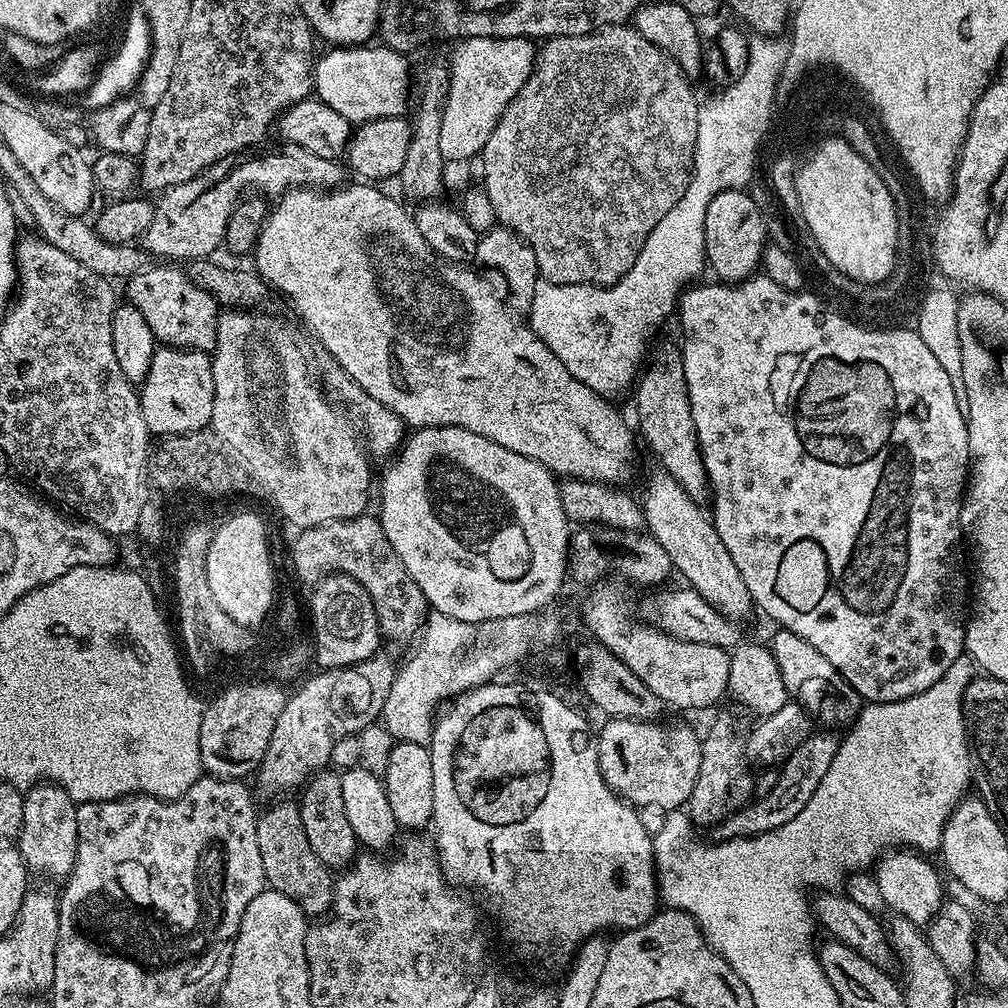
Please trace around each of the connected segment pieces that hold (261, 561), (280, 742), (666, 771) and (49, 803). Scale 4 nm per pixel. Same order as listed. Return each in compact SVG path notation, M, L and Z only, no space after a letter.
M249 510L229 515L224 521L226 521L225 524L218 527L207 559L206 573L210 582L210 588L213 590L215 601L218 602L218 605L222 606L223 610L234 622L240 623L242 627L249 630L256 630L256 627L267 616L269 619L270 613L273 611L274 605L278 600L276 576L272 573L274 565L267 546L267 527L265 522L260 521Z
M377 654L371 660L348 665L345 668L316 670L316 673L295 693L289 695L286 706L282 706L282 714L278 714L278 722L274 725L274 734L270 734L270 746L258 769L260 784L268 792L288 794L291 788L299 789L307 784L310 777L329 767L328 759L336 748L336 740L343 736L355 737L363 728L377 723L384 711L386 697L390 694L390 686L394 686L394 678L398 671L397 661L392 661L384 654Z
M605 719L596 749L602 778L617 796L637 809L680 810L698 782L701 737L688 728L650 720Z
M51 782L33 784L24 792L24 805L22 806L22 830L18 837L18 847L25 866L29 873L40 875L40 878L52 878L48 876L60 876L66 878L72 872L74 858L78 850L78 814L77 803L66 794L58 785Z

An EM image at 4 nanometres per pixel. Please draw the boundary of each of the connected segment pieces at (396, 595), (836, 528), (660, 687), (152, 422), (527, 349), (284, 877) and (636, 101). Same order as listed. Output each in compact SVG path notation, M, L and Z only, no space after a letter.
M372 514L354 519L335 520L318 527L301 529L290 544L290 564L308 586L318 584L325 575L348 575L365 588L375 606L381 635L385 639L404 642L417 637L430 614L428 600L386 538L379 517Z
M757 274L757 275L755 275L755 276L750 276L750 277L748 277L748 279L747 279L747 280L741 280L741 281L740 281L740 283L738 283L738 284L730 284L730 283L727 283L727 282L711 282L711 283L712 283L712 284L704 284L704 283L705 283L705 282L700 282L700 283L697 283L697 284L696 284L696 285L695 285L695 286L692 286L692 287L689 287L689 288L688 288L688 289L687 289L687 291L685 291L685 292L684 292L684 293L683 293L683 295L681 295L681 297L680 297L680 299L679 299L679 301L678 301L678 317L679 317L679 316L680 316L680 336L681 336L681 338L682 338L682 339L684 339L684 344L683 344L683 343L682 343L682 351L683 351L683 353L684 353L684 369L685 369L685 370L686 370L686 390L687 390L687 391L688 391L688 393L689 393L689 394L690 394L690 414L692 414L692 415L693 415L693 418L694 418L694 427L695 427L695 429L696 429L696 431L697 431L697 438L698 438L698 446L699 446L699 447L700 447L700 450L701 450L701 456L702 456L702 458L703 458L703 459L704 459L704 464L705 464L705 472L706 472L706 474L707 474L707 475L708 475L708 482L709 482L709 485L710 485L710 501L711 501L711 500L712 500L712 508L713 508L713 512L710 512L710 519L711 519L711 521L712 521L712 524L713 524L713 525L714 525L714 526L715 526L715 527L716 527L716 529L717 529L717 530L718 530L718 538L722 538L722 543L723 543L723 544L725 544L725 546L726 546L726 550L727 550L727 551L728 551L728 553L729 553L729 554L730 554L730 558L734 558L734 566L738 566L738 574L742 574L742 582L746 582L746 590L750 590L750 594L751 594L751 595L752 595L752 603L753 603L753 605L755 605L755 607L756 607L756 608L757 608L757 609L759 609L759 611L760 611L760 608L761 608L761 610L762 610L762 611L764 611L764 612L765 612L765 614L766 614L766 615L768 615L768 616L769 616L769 618L770 618L770 619L772 619L772 620L773 620L773 622L774 622L774 623L776 623L776 626L779 626L779 627L780 627L780 628L785 628L785 629L786 629L786 630L790 630L790 631L791 631L791 632L793 632L793 633L794 633L794 634L798 634L798 638L806 638L806 642L810 642L810 646L814 646L814 650L819 650L819 652L821 652L821 654L823 654L823 655L824 655L824 657L826 657L826 658L827 658L827 659L828 659L828 660L829 660L829 662L830 662L830 666L834 666L834 667L835 667L835 668L836 668L836 669L837 669L837 670L838 670L838 671L839 671L839 672L840 672L840 673L841 673L841 674L842 674L842 678L843 678L843 679L844 679L844 681L845 681L845 682L846 682L846 683L847 683L847 684L848 684L848 685L850 685L850 686L851 686L851 688L853 688L853 690L855 690L855 692L856 692L856 693L858 693L858 694L859 694L859 695L860 695L860 697L861 697L861 698L863 698L863 699L864 699L864 700L865 700L865 701L868 701L868 702L871 702L871 703L873 703L873 704L881 704L881 703L882 703L882 702L894 702L894 701L895 701L895 700L901 700L901 699L902 699L902 698L910 698L910 697L911 697L911 696L913 696L913 695L914 695L914 694L922 694L922 690L930 690L930 686L934 686L934 682L938 682L938 681L939 681L939 680L940 680L940 679L941 679L941 678L942 678L942 674L946 674L946 670L950 670L950 666L954 666L954 662L955 662L955 661L956 661L956 660L957 660L957 659L958 659L958 657L959 657L959 656L963 656L963 655L965 655L965 652L966 652L966 649L965 649L965 646L964 646L964 629L965 629L965 627L966 627L966 605L967 605L967 604L968 604L968 603L969 603L969 600L970 600L970 576L969 576L969 573L968 573L968 576L967 576L967 574L966 574L966 573L964 573L964 552L965 552L965 556L966 556L966 544L965 544L965 541L964 541L964 540L963 540L963 539L962 539L962 529L961 529L961 526L960 526L960 508L961 508L961 507L962 507L962 506L963 506L963 504L964 504L964 494L965 494L965 491L966 491L966 485L967 485L967 482L968 482L968 478L969 478L969 475L970 475L970 457L969 457L969 455L968 455L968 421L967 421L967 419L966 419L966 412L965 412L965 409L964 409L964 408L963 408L963 407L962 407L962 405L960 405L960 403L959 403L959 402L958 402L958 398L954 398L954 385L953 385L953 384L952 384L952 383L950 383L950 378L949 378L949 376L947 376L947 374L946 374L946 370L942 370L942 366L941 366L941 364L939 364L939 362L938 362L938 358L934 358L934 353L933 353L933 352L932 352L932 351L931 351L931 350L930 350L930 349L929 349L929 348L927 348L927 347L926 347L926 342L922 342L922 338L921 338L921 337L920 337L920 334L919 334L919 332L917 332L917 331L915 331L915 330L913 330L913 329L912 329L912 328L911 328L911 327L908 327L908 326L899 326L899 327L891 327L891 326L889 326L889 327L869 327L869 326L865 326L865 325L863 325L863 324L861 324L861 323L859 323L859 322L857 322L857 321L856 321L856 320L855 320L855 319L852 319L852 318L849 318L849 317L848 317L848 316L847 316L847 315L844 315L844 314L841 314L841 313L840 313L840 312L839 312L839 311L836 311L836 310L833 310L833 309L832 309L832 308L831 308L831 307L829 307L829 308L830 308L830 309L828 309L828 308L827 308L827 306L826 306L826 305L824 305L824 304L823 304L823 302L822 302L822 301L820 301L820 300L819 300L819 298L818 298L818 297L816 297L816 296L811 296L811 294L810 294L810 293L808 293L808 290L801 290L801 291L799 291L799 292L791 292L791 291L790 291L790 290L786 290L786 289L785 289L785 288L783 288L783 287L782 287L782 286L778 286L778 282L774 282L774 281L773 281L773 280L772 280L772 279L771 279L771 278L770 278L770 277L768 277L768 276L767 276L767 275L766 275L766 274Z
M602 582L592 590L594 593L594 604L606 604L606 627L591 625L590 628L591 635L595 638L595 641L610 649L612 653L615 654L618 659L620 659L620 661L626 658L626 660L628 660L626 666L628 666L630 670L633 671L634 674L636 674L638 678L640 678L642 682L644 682L646 686L658 696L658 698L664 701L665 705L672 707L673 704L673 706L676 708L708 708L711 706L711 704L718 703L723 696L726 696L726 693L728 692L728 679L730 678L730 655L727 651L725 651L725 649L719 648L716 645L702 645L699 642L680 641L678 638L672 637L666 632L662 631L657 626L644 622L640 624L638 621L634 620L632 612L628 606L628 602L621 590L618 587L608 583L609 582Z
M171 346L157 347L150 374L146 374L143 384L139 385L138 395L142 418L153 437L166 437L176 431L211 424L214 374L209 353Z
M368 182L356 183L360 184L349 183L331 190L294 188L291 192L284 193L269 211L254 249L254 268L260 279L273 289L276 287L293 304L301 318L308 323L309 330L320 339L321 346L336 359L335 365L349 377L360 392L365 392L365 397L394 410L394 414L398 414L409 429L458 426L462 430L482 434L482 438L490 438L490 442L498 442L498 446L506 446L506 450L514 450L514 454L522 454L538 461L543 468L547 468L557 477L593 480L599 484L613 486L623 485L623 480L632 472L632 459L636 456L638 440L634 432L632 437L627 422L612 405L615 403L609 397L600 396L590 390L590 386L578 382L578 378L574 378L574 374L570 374L570 370L566 370L566 366L562 366L562 362L554 358L554 350L550 350L550 346L546 346L546 342L542 342L521 317L520 320L516 317L519 315L509 307L503 295L500 297L496 293L495 286L486 277L479 276L484 274L468 264L455 264L437 254L428 245L426 238L422 238L416 225L416 217L411 211L407 212L394 197L379 192L376 189L379 187Z
M280 798L277 804L261 811L256 818L258 854L262 854L262 870L267 887L273 892L286 894L304 911L305 917L320 918L331 909L333 873L314 854L306 830L302 827L299 803L292 798Z
M613 26L588 32L584 36L553 36L545 39L543 44L530 78L522 90L518 90L510 106L506 106L502 118L498 118L498 126L494 126L494 134L490 134L490 142L486 142L482 153L485 160L482 189L489 196L495 223L512 229L528 241L543 279L552 284L616 284L630 270L630 266L634 266L646 238L650 238L650 230L654 230L654 226L658 226L662 217L678 203L678 198L686 194L686 186L692 177L700 104L688 85L691 84L689 77L676 65L674 58L642 38L635 27Z

